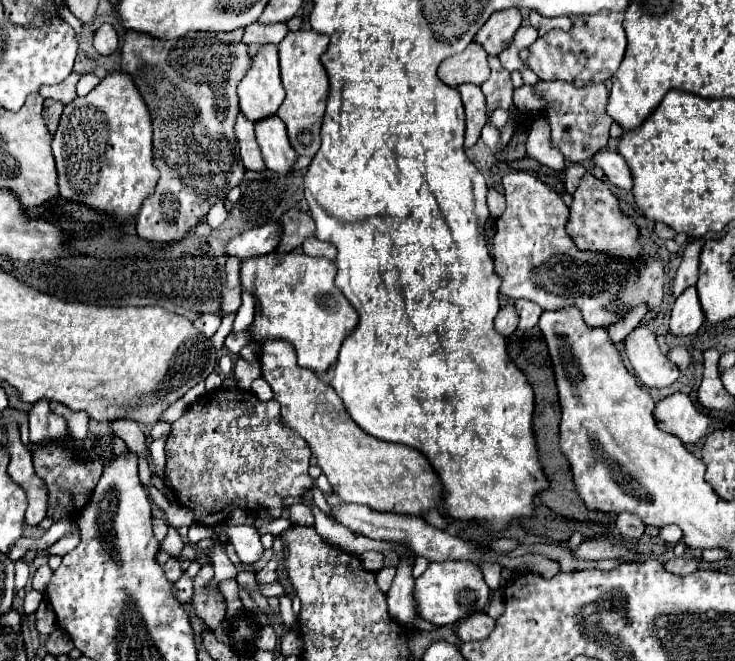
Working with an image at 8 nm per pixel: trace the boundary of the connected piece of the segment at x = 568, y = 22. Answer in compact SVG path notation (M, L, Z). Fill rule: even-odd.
M530 13L530 25L538 31L540 37L552 29L572 29L572 19L570 17L542 17L540 13Z

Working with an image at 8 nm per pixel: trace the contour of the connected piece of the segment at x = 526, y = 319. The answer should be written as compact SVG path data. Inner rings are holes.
M520 299L520 301L516 301L514 305L516 305L518 315L520 315L520 325L518 325L518 329L528 331L528 329L532 329L532 327L538 325L538 319L540 319L540 315L542 315L542 309L540 309L536 303L526 301L526 299Z

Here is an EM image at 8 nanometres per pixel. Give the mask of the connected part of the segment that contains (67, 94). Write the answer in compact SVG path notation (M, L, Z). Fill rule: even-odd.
M70 73L68 79L64 79L60 85L42 85L38 89L38 93L42 97L50 97L50 99L56 99L56 101L62 101L64 105L68 105L76 97L74 85L76 85L78 79L80 79L78 73Z

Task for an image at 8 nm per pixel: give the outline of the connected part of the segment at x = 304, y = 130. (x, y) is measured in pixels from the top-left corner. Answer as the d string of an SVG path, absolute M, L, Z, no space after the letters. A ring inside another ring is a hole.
M290 31L280 43L280 73L286 99L278 109L278 117L284 121L292 149L300 157L314 157L320 147L320 123L326 109L330 81L326 69L322 67L320 57L328 47L328 37L316 31Z

